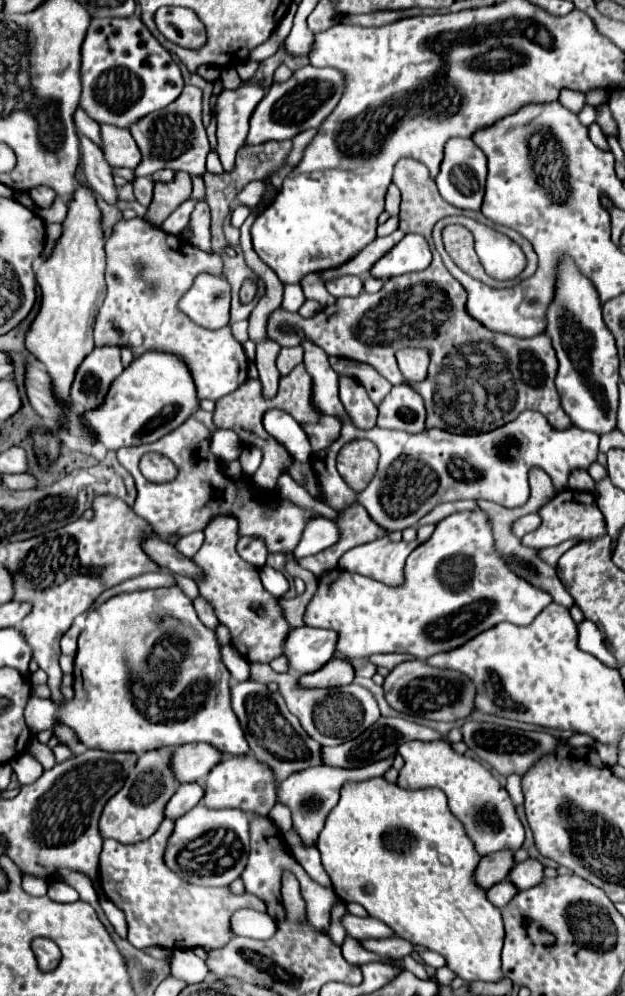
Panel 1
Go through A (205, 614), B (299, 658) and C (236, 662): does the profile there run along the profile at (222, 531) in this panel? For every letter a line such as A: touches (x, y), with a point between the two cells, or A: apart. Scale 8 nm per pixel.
A: touches (212, 607)
B: touches (284, 640)
C: touches (240, 654)

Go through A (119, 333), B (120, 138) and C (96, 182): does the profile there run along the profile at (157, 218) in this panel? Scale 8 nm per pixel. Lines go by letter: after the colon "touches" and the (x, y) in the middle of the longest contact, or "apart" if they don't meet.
A: touches (151, 223)
B: apart
C: apart

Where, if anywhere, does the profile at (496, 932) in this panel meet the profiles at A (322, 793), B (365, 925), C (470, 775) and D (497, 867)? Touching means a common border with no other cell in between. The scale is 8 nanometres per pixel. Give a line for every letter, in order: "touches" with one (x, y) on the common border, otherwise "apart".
A: touches (357, 781)
B: touches (383, 922)
C: touches (448, 809)
D: touches (473, 877)

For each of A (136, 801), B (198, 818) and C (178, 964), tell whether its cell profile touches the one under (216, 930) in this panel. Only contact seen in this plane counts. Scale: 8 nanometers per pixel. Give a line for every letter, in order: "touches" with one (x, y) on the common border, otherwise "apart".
A: touches (137, 841)
B: touches (179, 875)
C: touches (181, 949)

